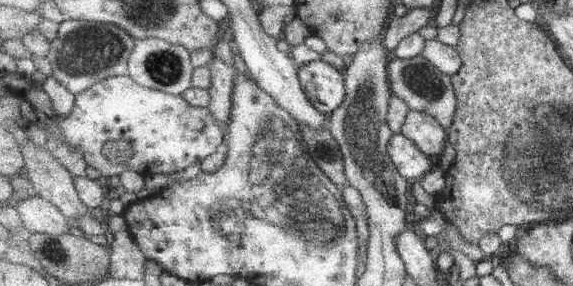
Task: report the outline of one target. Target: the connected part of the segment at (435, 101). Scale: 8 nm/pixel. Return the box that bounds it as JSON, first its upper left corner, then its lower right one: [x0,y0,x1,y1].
[389,55,458,129]

